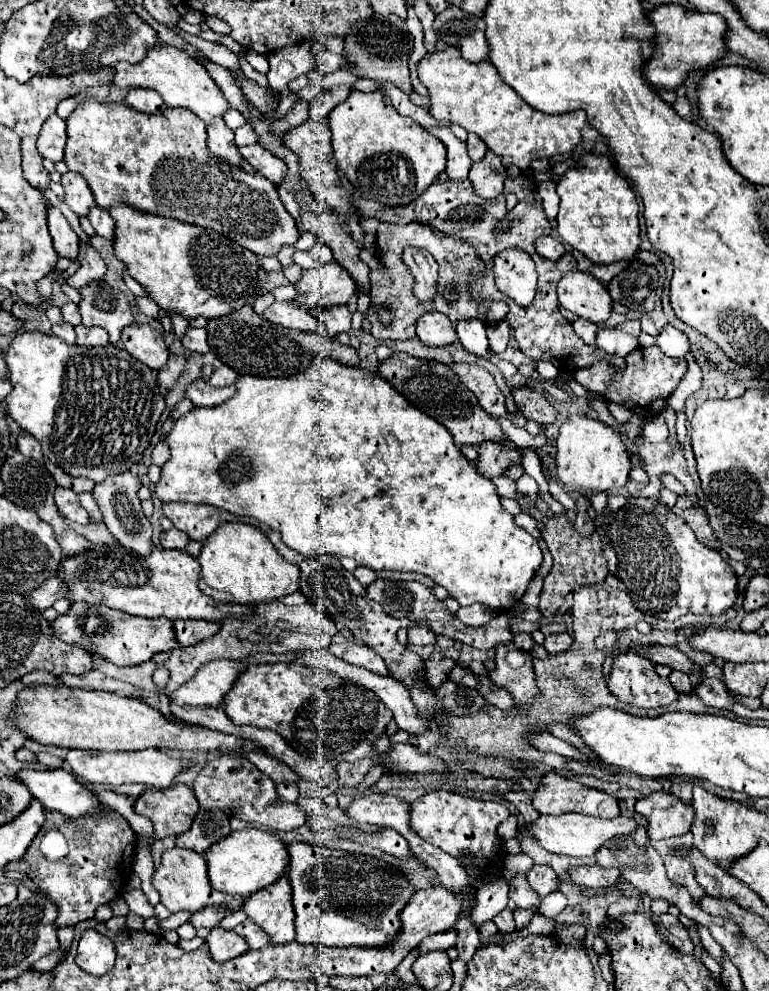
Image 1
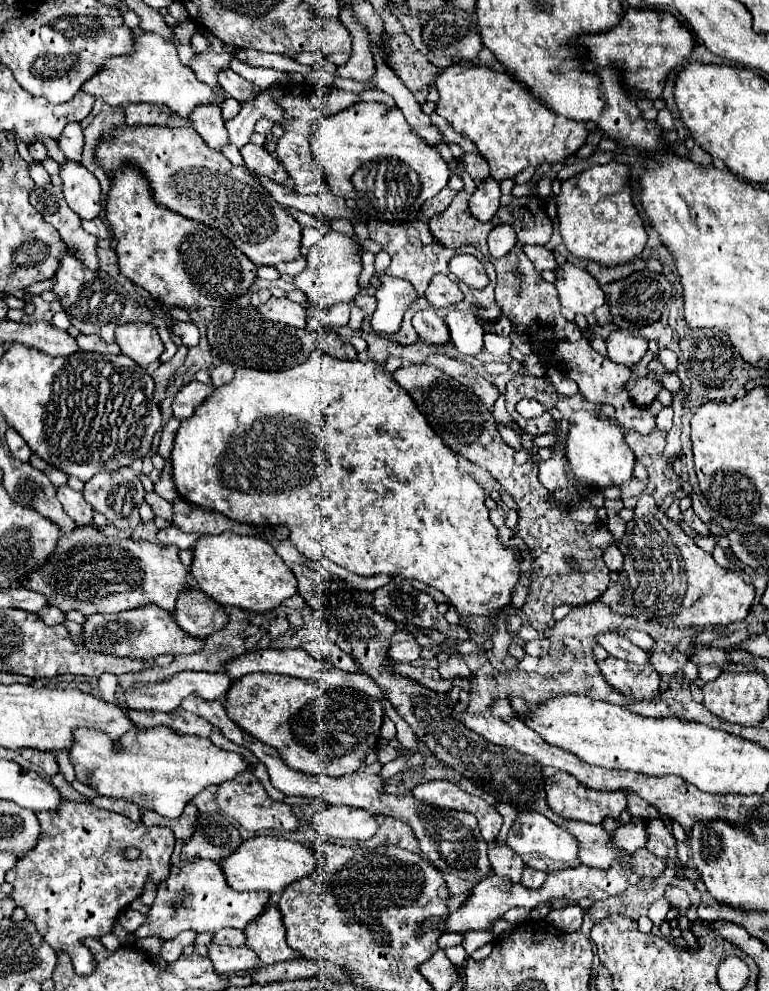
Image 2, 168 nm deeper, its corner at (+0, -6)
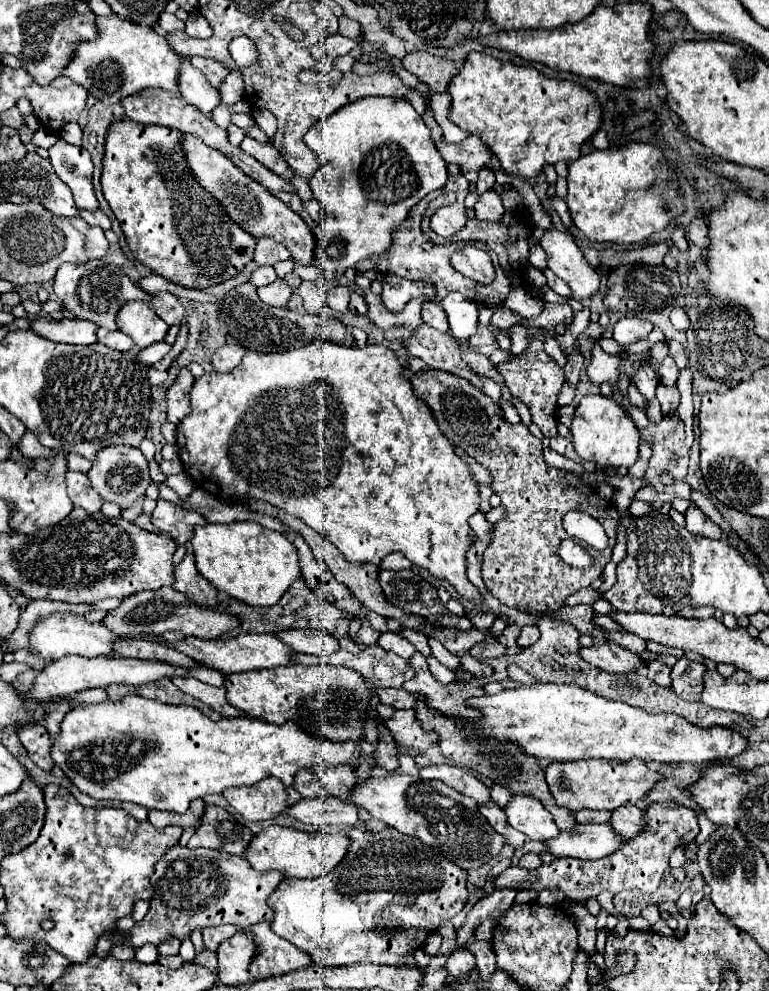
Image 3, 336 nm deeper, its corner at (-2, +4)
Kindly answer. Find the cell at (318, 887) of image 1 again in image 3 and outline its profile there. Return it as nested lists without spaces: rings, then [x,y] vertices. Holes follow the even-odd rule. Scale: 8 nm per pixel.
[[[352,827],[346,835],[352,839],[352,845],[334,871],[318,879],[284,879],[270,895],[268,905],[274,911],[272,931],[296,945],[300,951],[306,951],[316,965],[342,967],[366,959],[380,965],[416,967],[414,949],[422,947],[428,933],[434,933],[446,917],[454,917],[466,905],[468,873],[444,859],[432,847],[424,845],[420,839],[406,837],[390,827],[384,831],[360,831]]]

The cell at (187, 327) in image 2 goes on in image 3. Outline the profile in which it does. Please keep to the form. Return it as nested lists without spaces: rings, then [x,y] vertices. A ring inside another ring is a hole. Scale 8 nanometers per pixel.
[[[156,293],[148,301],[158,317],[162,317],[168,325],[182,325],[184,323],[184,307],[172,293]]]

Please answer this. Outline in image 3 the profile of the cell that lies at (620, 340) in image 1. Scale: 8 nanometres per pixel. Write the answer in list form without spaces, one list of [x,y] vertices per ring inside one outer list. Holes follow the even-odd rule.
[[[626,315],[614,325],[614,339],[620,345],[630,345],[640,339],[646,339],[652,331],[652,323],[638,315]]]

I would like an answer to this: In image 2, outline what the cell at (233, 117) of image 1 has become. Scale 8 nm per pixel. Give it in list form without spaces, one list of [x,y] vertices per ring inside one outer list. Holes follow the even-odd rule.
[[[230,97],[230,99],[224,101],[224,105],[222,105],[222,117],[224,117],[224,121],[234,119],[238,115],[238,111],[240,111],[240,103],[236,99]]]

